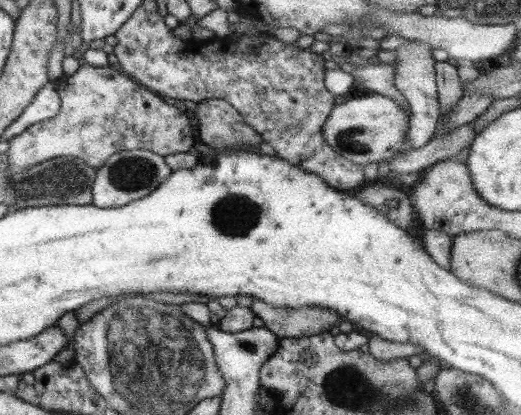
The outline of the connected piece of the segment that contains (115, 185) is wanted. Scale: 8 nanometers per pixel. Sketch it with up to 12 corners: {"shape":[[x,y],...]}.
{"shape":[[126,150],[97,169],[92,204],[122,207],[173,169],[163,155]]}

